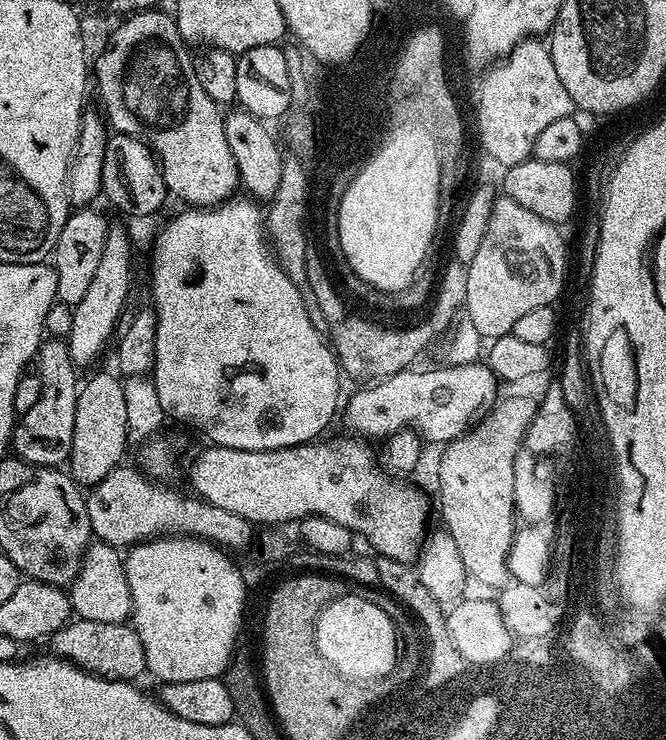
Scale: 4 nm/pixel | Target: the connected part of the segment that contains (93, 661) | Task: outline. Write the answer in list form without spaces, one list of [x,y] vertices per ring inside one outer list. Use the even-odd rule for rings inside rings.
[[[73,619],[71,622],[59,628],[57,632],[53,632],[50,637],[52,643],[51,651],[55,655],[69,660],[78,668],[83,668],[84,671],[92,673],[94,676],[105,676],[107,680],[126,680],[129,682],[139,681],[139,676],[142,677],[146,672],[146,654],[142,642],[138,638],[136,629],[131,623],[115,624],[114,622],[90,622],[89,620]]]

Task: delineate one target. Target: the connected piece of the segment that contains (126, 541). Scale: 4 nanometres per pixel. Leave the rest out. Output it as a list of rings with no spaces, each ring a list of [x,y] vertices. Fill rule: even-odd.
[[[115,468],[106,474],[106,478],[102,478],[102,482],[87,489],[88,517],[92,535],[99,543],[127,550],[143,540],[154,540],[161,536],[194,536],[213,541],[226,550],[251,546],[254,526],[246,518],[230,514],[230,510],[222,510],[195,495],[183,496],[182,493],[167,488],[164,485],[167,483],[157,482],[143,471],[133,468]]]

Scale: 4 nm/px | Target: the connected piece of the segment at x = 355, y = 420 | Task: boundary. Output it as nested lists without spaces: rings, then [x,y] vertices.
[[[484,362],[443,367],[428,368],[425,372],[402,371],[357,387],[360,389],[342,408],[342,420],[344,416],[345,426],[352,431],[349,433],[372,442],[387,441],[396,432],[405,430],[418,433],[421,441],[429,445],[447,446],[453,440],[459,440],[496,407],[502,384]]]

